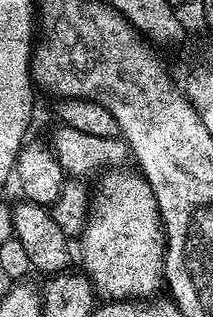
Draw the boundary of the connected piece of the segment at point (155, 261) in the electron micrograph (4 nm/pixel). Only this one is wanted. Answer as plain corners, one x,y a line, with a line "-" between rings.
137,174
109,184
109,193
101,205
89,217
89,224
79,237
83,271
92,281
96,291
109,300
135,300
149,298
157,287
162,287
165,271
165,233
161,227
161,215
157,199
144,177

